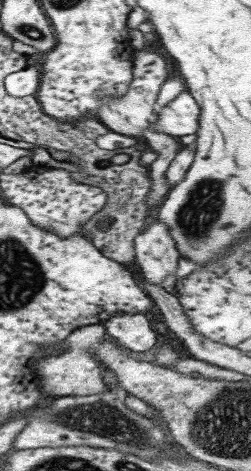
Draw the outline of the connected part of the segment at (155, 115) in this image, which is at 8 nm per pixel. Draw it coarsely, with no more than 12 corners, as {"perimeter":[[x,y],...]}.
{"perimeter":[[185,89],[157,105],[148,128],[180,137],[195,133],[199,107]]}

